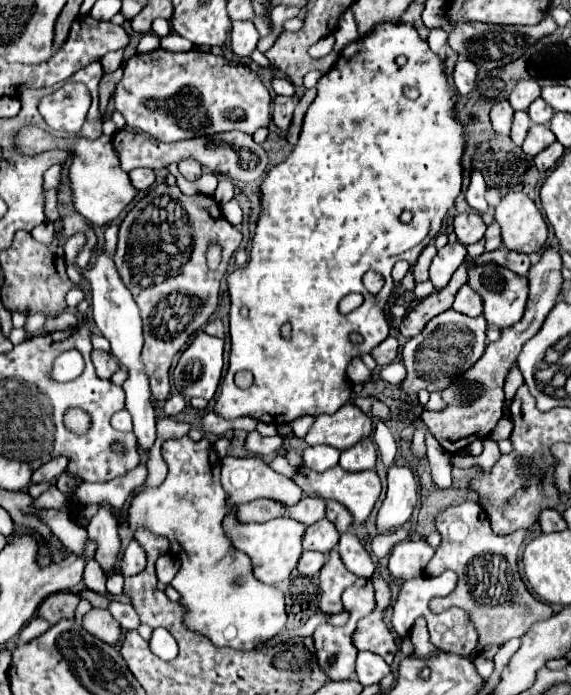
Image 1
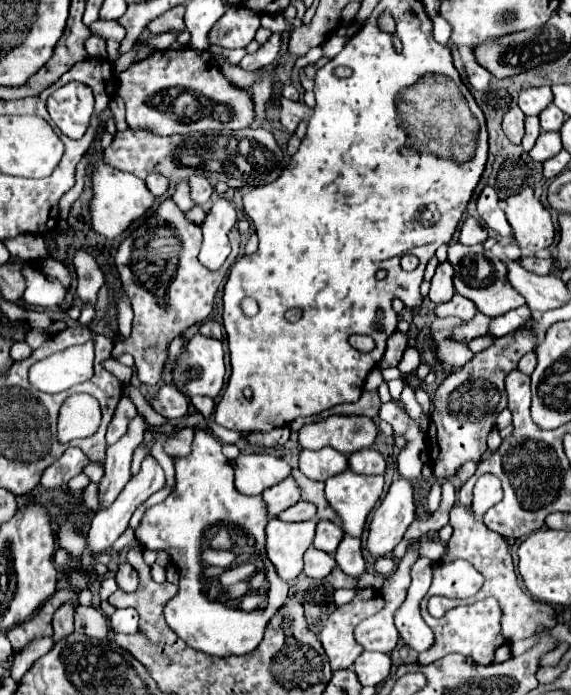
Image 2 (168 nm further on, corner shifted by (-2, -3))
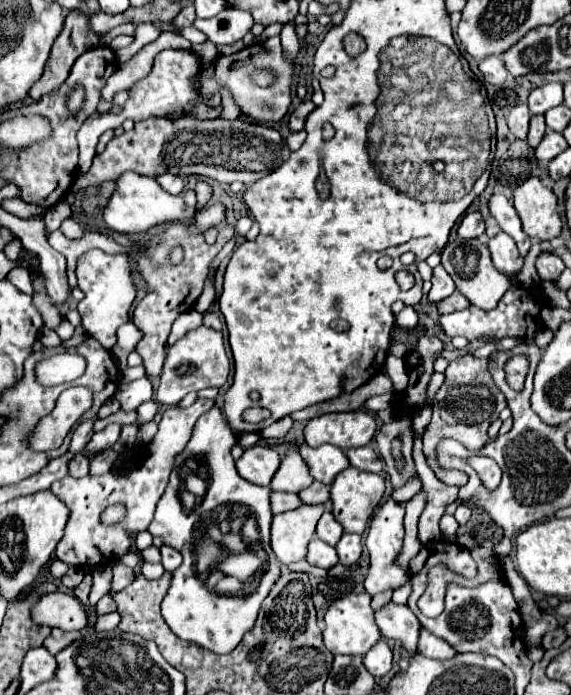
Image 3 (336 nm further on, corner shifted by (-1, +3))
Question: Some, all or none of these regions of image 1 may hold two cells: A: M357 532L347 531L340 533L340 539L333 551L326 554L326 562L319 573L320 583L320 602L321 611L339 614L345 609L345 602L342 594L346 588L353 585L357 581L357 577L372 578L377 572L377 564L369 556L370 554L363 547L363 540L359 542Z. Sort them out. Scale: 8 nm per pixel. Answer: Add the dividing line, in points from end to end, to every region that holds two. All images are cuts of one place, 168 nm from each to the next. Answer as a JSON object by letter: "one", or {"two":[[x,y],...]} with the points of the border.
{"A":{"two":[[336,548],[342,563],[358,576]]}}

